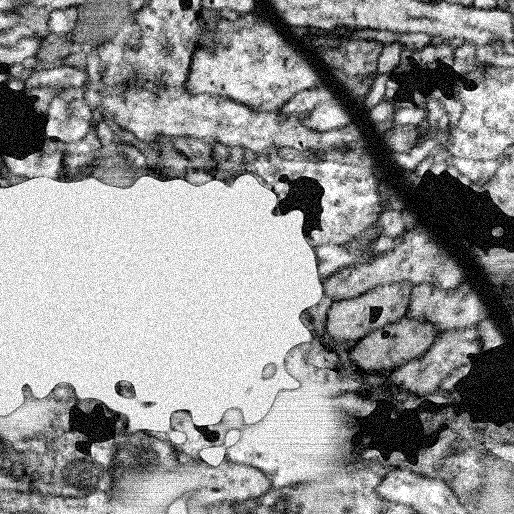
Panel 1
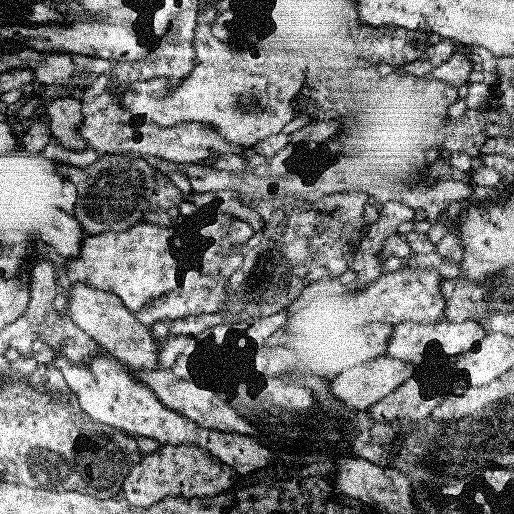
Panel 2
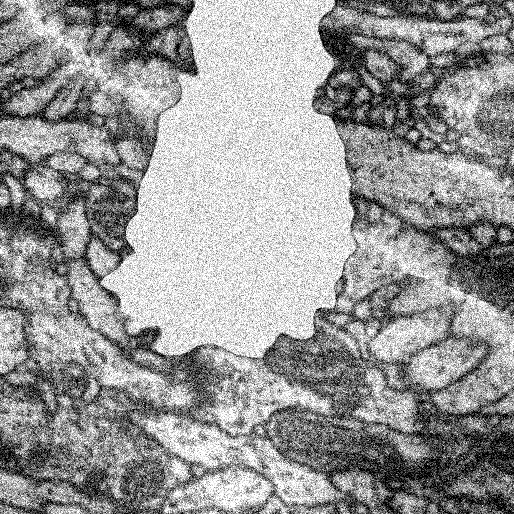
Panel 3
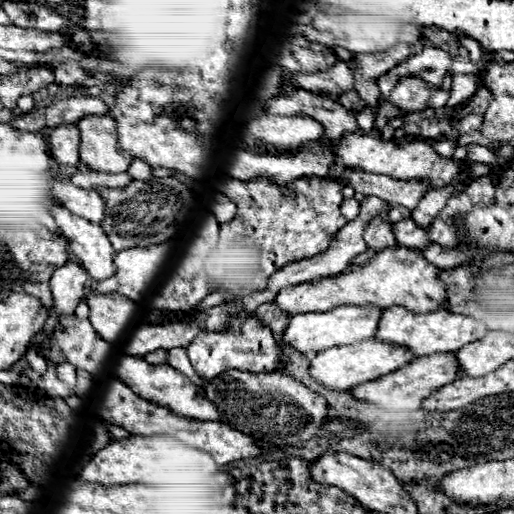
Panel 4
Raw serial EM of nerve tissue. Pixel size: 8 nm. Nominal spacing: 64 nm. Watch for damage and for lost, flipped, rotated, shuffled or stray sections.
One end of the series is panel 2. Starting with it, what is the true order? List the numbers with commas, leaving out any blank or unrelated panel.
2, 4, 1, 3

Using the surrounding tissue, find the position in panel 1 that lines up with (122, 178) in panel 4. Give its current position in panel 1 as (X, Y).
(81, 143)

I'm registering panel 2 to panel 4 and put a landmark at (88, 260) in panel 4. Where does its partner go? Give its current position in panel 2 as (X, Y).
(59, 246)

